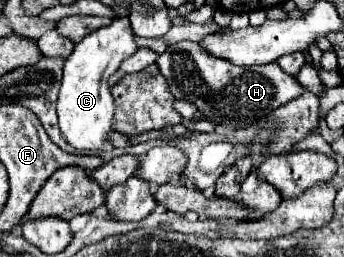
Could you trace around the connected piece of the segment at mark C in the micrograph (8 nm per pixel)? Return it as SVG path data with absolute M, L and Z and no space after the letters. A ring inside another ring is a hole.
M115 18L109 26L103 26L87 34L79 44L75 44L73 54L67 58L63 68L63 80L57 100L57 116L63 138L79 150L103 150L107 144L107 134L113 130L113 98L107 84L109 76L115 74L125 58L137 52L135 34L131 30L129 18Z

